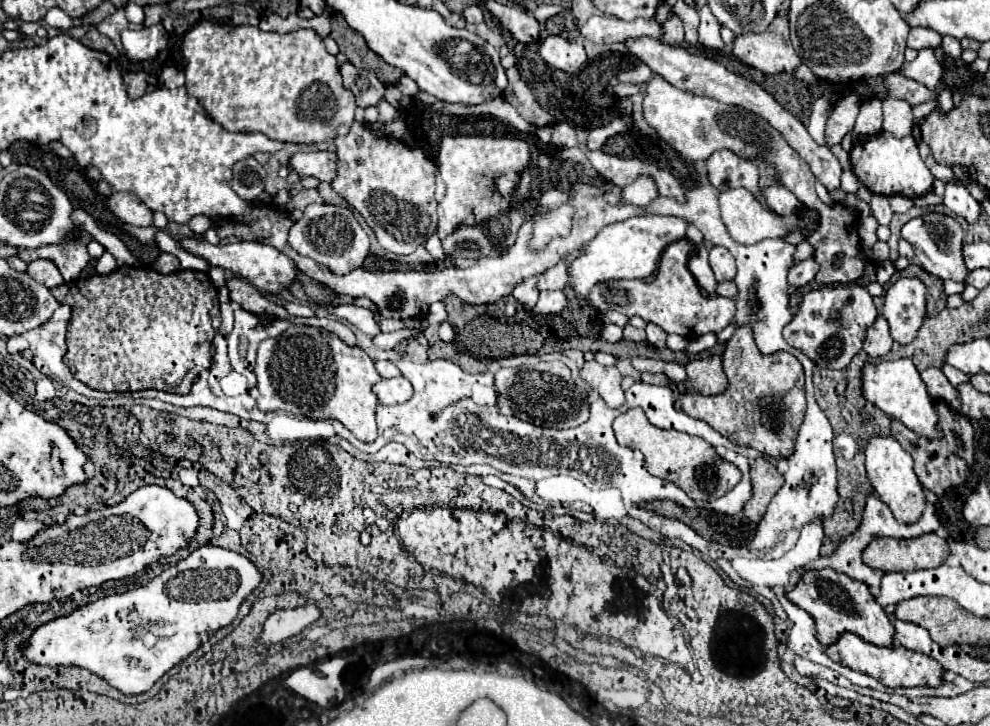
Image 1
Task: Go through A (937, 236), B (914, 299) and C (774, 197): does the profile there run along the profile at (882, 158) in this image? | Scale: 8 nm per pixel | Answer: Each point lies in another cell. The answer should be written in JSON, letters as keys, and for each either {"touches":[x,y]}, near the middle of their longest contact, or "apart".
{"A":"apart","B":"apart","C":"apart"}

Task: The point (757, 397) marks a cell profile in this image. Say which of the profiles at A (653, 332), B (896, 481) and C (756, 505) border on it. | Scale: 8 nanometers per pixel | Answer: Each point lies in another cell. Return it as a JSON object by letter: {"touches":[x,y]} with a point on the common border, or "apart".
{"A":"apart","B":"apart","C":{"touches":[767,457]}}

